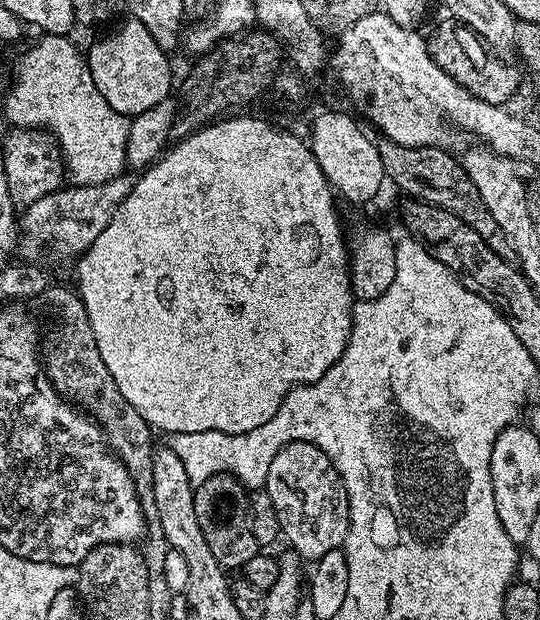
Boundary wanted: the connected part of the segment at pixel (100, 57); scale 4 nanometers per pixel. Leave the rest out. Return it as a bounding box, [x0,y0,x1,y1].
[86,17,172,116]

